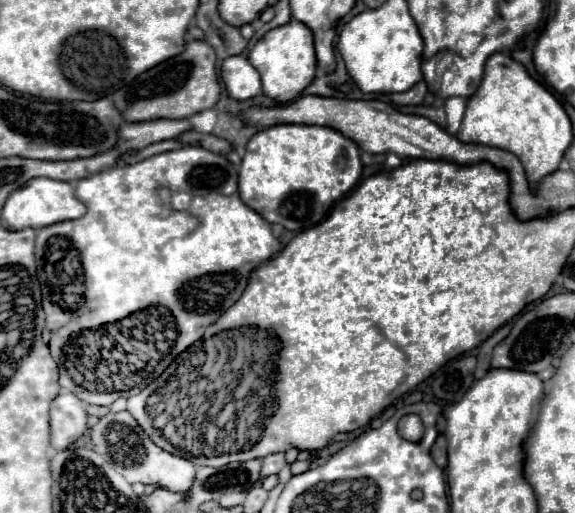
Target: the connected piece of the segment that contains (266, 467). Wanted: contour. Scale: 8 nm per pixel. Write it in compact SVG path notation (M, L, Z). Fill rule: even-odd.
M282 452L266 456L266 458L262 460L262 478L270 476L270 474L278 474L284 464L286 464L286 454L282 454Z

